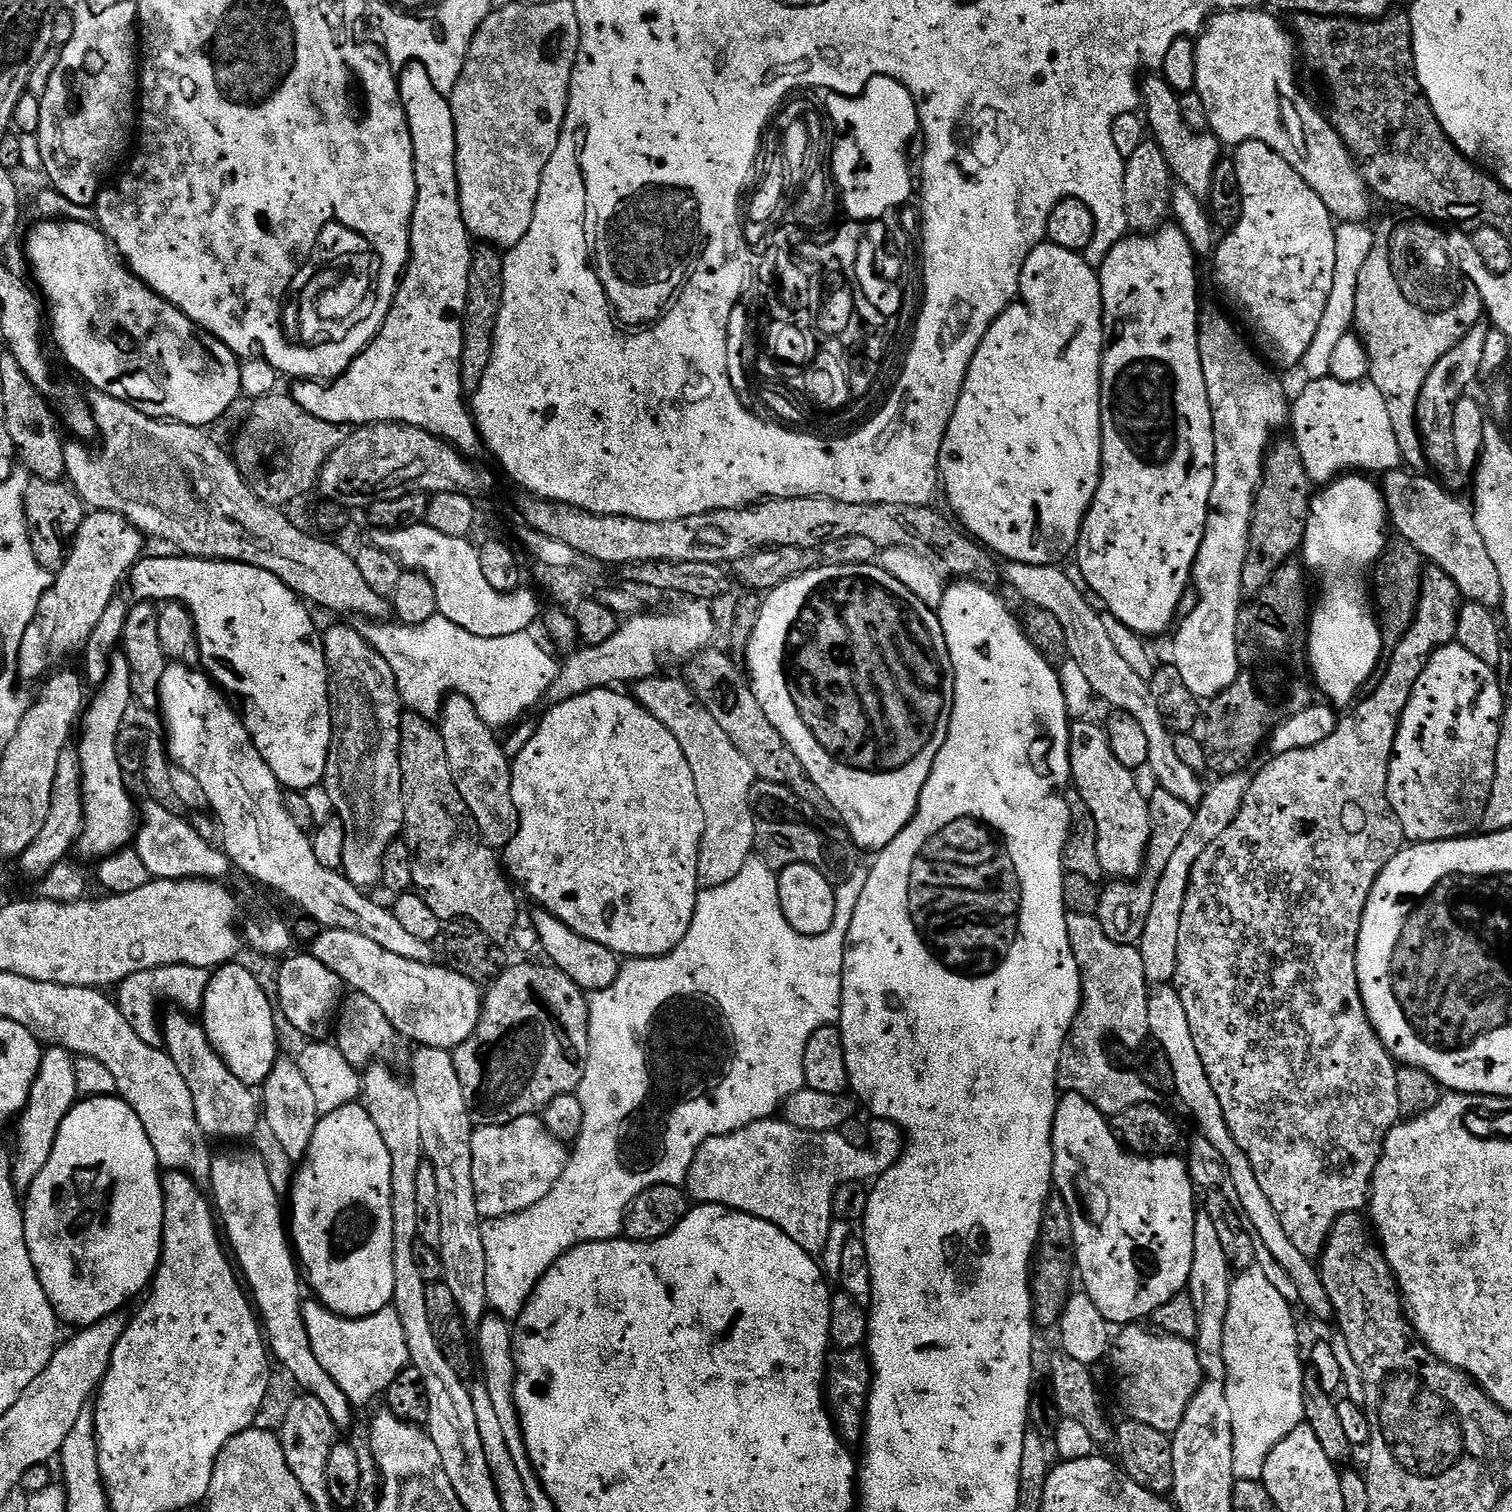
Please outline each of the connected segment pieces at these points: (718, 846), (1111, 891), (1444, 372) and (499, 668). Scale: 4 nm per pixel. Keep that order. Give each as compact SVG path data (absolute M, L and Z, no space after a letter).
M657 674L645 680L635 681L634 689L636 688L636 692L634 691L634 698L651 716L658 718L658 722L662 722L662 726L666 726L666 730L670 730L670 734L674 734L674 738L678 738L678 746L682 746L682 754L686 754L686 762L690 762L690 774L694 774L694 787L698 789L698 802L702 802L702 814L704 815L704 837L700 843L700 853L698 854L698 882L701 889L722 886L726 882L730 882L730 878L734 878L740 873L742 866L746 866L746 862L754 852L756 835L754 834L754 814L752 813L752 785L757 783L758 777L750 766L750 762L746 762L746 758L738 750L738 746L734 746L734 742L730 742L730 734L726 734L726 730L722 730L722 726L718 726L718 722L714 722L714 714L710 714L710 710L706 710L706 706L693 692L687 679L675 680L674 677L668 676L663 680L662 677L663 675Z
M1157 787L1155 791L1153 796L1147 797L1150 814L1150 842L1144 855L1144 868L1140 871L1140 875L1133 879L1113 879L1105 883L1100 893L1100 905L1095 914L1102 930L1106 930L1106 938L1111 938L1119 944L1139 945L1142 930L1146 930L1146 918L1150 918L1150 906L1154 903L1154 890L1158 890L1158 878L1162 878L1171 856L1177 852L1182 838L1186 838L1190 826L1194 826L1193 805L1174 798L1174 794L1170 794L1170 790L1165 788Z
M1487 323L1475 324L1466 334L1466 338L1462 338L1462 342L1454 346L1454 350L1442 354L1434 370L1430 370L1422 386L1422 394L1418 398L1416 424L1424 440L1424 455L1427 456L1429 465L1441 472L1439 473L1441 477L1457 475L1458 472L1454 454L1454 406L1458 406L1461 395L1465 391L1464 384L1474 383L1476 375L1484 368L1486 338L1489 331Z
M434 615L426 618L426 622L421 624L401 624L399 622L368 622L363 625L362 631L364 637L368 640L368 645L374 650L378 650L378 654L382 654L382 658L386 658L386 662L390 662L390 670L394 670L396 675L396 685L400 691L400 698L405 709L422 714L427 720L436 720L441 715L444 701L449 694L465 696L472 705L478 710L478 718L482 718L482 722L486 722L493 730L501 730L507 724L515 725L536 703L542 701L548 695L548 687L554 682L558 671L558 660L555 660L538 641L528 632L519 632L518 634L510 634L506 638L478 638L478 634L470 634L470 630L462 630L462 626L454 626L454 622L450 622L450 618L442 615Z

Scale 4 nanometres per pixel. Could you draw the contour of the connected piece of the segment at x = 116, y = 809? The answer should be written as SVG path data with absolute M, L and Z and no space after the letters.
M123 654L108 661L108 677L99 685L96 697L91 697L82 716L82 727L78 732L80 744L80 769L82 770L82 794L84 795L84 829L80 835L78 852L89 856L93 862L129 847L138 831L138 808L132 805L128 793L126 773L118 766L118 734L125 727L128 707L133 707L130 664Z

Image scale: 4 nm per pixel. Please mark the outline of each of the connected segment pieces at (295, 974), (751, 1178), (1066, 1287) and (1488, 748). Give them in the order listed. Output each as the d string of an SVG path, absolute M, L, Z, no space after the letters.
M311 954L291 956L289 955L283 961L285 964L281 966L280 973L276 976L274 996L278 1001L279 1015L283 1019L285 1016L288 1019L289 1026L294 1031L308 1036L304 1038L309 1041L323 1041L327 1037L324 1035L327 1032L329 1035L333 1031L340 1005L344 1003L345 982L342 978L338 978L338 974L334 974L334 970L322 966L322 962L318 962L318 958L314 958Z
M782 1118L759 1120L747 1124L737 1132L715 1136L702 1142L688 1171L686 1191L696 1204L717 1204L723 1208L732 1208L736 1212L745 1212L754 1218L762 1218L778 1226L782 1234L794 1238L794 1242L798 1242L802 1250L820 1254L830 1238L830 1226L834 1219L834 1190L838 1190L838 1186L843 1184L875 1181L877 1176L881 1176L886 1169L898 1163L900 1155L904 1152L904 1132L889 1120L873 1119L868 1124L868 1138L870 1146L859 1148L846 1142L846 1138L842 1138L839 1131L798 1130L798 1126L790 1126Z
M1053 1194L1044 1203L1040 1237L1036 1240L1036 1251L1032 1257L1030 1269L1032 1322L1037 1329L1055 1329L1059 1325L1066 1302L1073 1291L1072 1280L1074 1284L1075 1268L1074 1222L1070 1222L1070 1210L1066 1206L1066 1202L1059 1194Z
M1453 642L1447 644L1445 648L1439 648L1428 659L1418 682L1414 686L1410 702L1400 719L1400 729L1394 742L1392 761L1388 764L1388 801L1402 826L1405 841L1417 844L1433 844L1443 840L1463 840L1464 837L1473 835L1483 825L1486 806L1492 801L1492 787L1496 773L1496 751L1500 741L1500 725L1504 722L1504 709L1506 707L1504 696L1506 696L1506 692L1500 686L1497 669L1486 666L1486 662L1482 662L1482 658L1474 658L1474 654L1470 654L1470 650L1463 648L1459 642Z

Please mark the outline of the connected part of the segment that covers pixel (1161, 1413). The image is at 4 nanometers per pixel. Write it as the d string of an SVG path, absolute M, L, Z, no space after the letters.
M1144 1326L1121 1327L1119 1331L1115 1333L1114 1343L1111 1345L1111 1348L1110 1348L1110 1361L1112 1360L1112 1368L1114 1371L1116 1371L1116 1388L1118 1391L1120 1391L1120 1404L1122 1407L1125 1408L1126 1411L1128 1411L1128 1413L1126 1413L1127 1419L1137 1420L1138 1422L1142 1422L1146 1426L1154 1426L1154 1430L1162 1430L1163 1432L1171 1434L1178 1430L1178 1426L1182 1426L1182 1418L1186 1414L1186 1406L1190 1406L1190 1398L1194 1398L1194 1394L1197 1392L1197 1390L1199 1390L1200 1384L1204 1380L1204 1375L1202 1374L1202 1362L1198 1362L1198 1354L1196 1353L1196 1346L1195 1346L1195 1343L1193 1343L1193 1341L1183 1340L1182 1338L1174 1338L1173 1336L1165 1336L1156 1330L1151 1330L1152 1332L1147 1332L1146 1329L1140 1328L1140 1327L1144 1327Z

